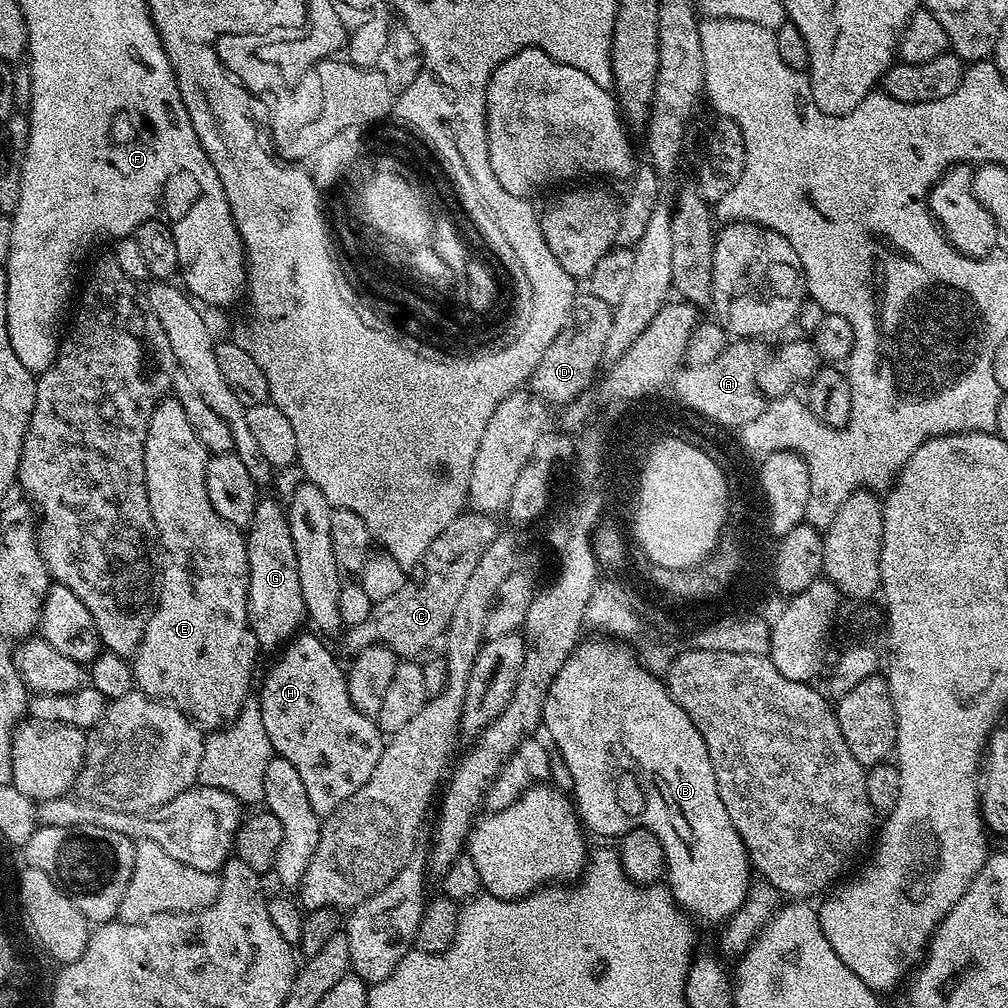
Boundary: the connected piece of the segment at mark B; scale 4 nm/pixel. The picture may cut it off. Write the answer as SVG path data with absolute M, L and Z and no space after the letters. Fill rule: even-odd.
M588 638L581 639L580 643L577 644L576 648L570 654L570 658L566 662L566 666L562 666L562 670L558 670L558 678L554 678L554 686L550 688L550 694L546 700L546 706L544 707L544 718L542 721L543 727L546 729L548 727L548 732L552 735L551 743L554 745L556 743L556 748L560 751L561 756L564 758L565 764L568 766L568 776L572 779L572 792L571 795L574 797L574 807L579 815L581 825L589 833L592 832L596 836L608 836L613 832L616 838L624 836L630 830L635 828L645 828L650 830L650 834L654 834L654 838L658 838L658 842L662 842L662 850L664 851L664 863L666 865L666 884L667 887L672 889L672 898L684 909L685 912L691 914L701 925L704 924L717 924L717 926L723 925L727 921L729 916L734 915L739 908L744 904L744 899L748 896L748 890L750 885L754 880L754 869L750 863L750 857L746 846L742 842L742 838L738 834L738 830L734 830L734 822L730 822L730 814L726 814L726 806L722 806L722 798L718 794L718 782L714 778L714 766L710 762L710 754L706 750L706 742L702 742L702 734L698 734L696 729L696 723L688 717L686 710L682 710L682 706L678 706L678 702L674 702L674 698L668 692L668 685L659 675L648 671L641 660L639 655L632 653L630 649L627 648L627 643L615 642L608 638L596 638L600 640L588 640Z

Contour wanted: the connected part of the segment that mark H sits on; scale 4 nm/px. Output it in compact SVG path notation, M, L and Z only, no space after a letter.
M316 634L304 635L293 636L279 649L277 656L280 657L269 666L264 681L261 684L259 681L258 699L262 723L266 726L266 734L270 734L273 753L298 770L302 786L306 786L306 798L310 798L310 806L314 806L317 816L327 818L330 813L341 808L358 789L366 786L370 774L374 774L374 766L378 766L378 758L386 740L373 717L363 716L354 710L345 669L342 664L340 668L335 654L323 644L325 641Z

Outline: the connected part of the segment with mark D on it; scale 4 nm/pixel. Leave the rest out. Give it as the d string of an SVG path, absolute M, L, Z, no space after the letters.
M591 294L577 295L572 304L571 320L562 334L550 342L546 354L542 354L538 366L532 372L530 391L533 396L552 406L567 406L587 393L584 391L591 386L600 363L606 360L604 351L610 337L613 309L613 305L602 302L602 298L594 298Z

